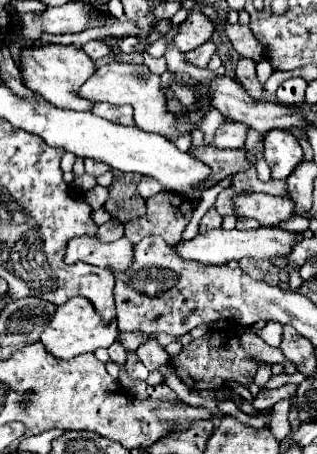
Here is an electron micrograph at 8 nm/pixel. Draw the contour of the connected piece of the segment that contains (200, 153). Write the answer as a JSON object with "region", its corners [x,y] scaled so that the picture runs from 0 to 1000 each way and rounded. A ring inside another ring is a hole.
{"region":[[[675,319],[656,324],[599,324],[599,341],[612,350],[631,350],[644,363],[669,372],[650,399],[625,407],[631,421],[662,416],[688,399],[700,399],[713,385],[776,377],[789,363],[776,355],[776,337],[763,328],[688,328]]]}

